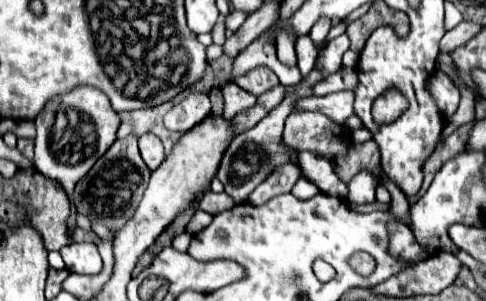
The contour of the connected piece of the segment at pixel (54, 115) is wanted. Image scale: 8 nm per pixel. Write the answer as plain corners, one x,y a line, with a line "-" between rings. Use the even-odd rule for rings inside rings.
79,86
69,94
47,102
41,114
35,118
35,124
35,168
43,176
59,180
67,194
71,194
77,180
83,178
117,140
117,128
121,120
101,90
93,86

